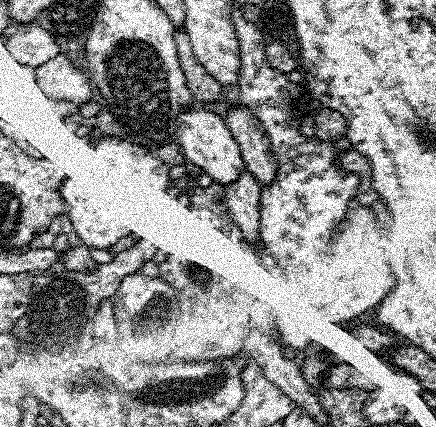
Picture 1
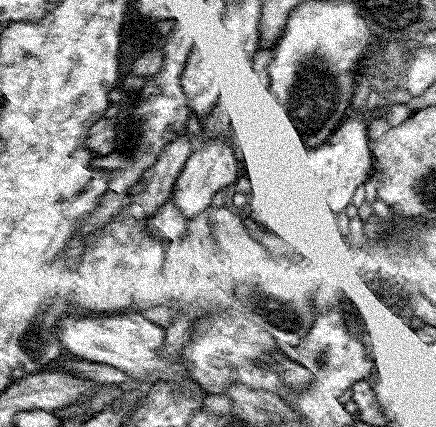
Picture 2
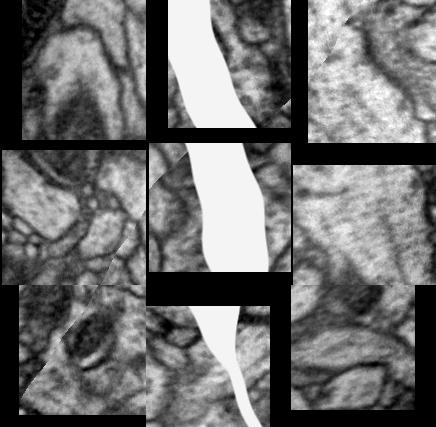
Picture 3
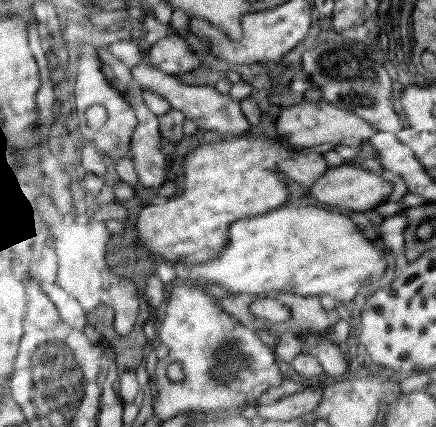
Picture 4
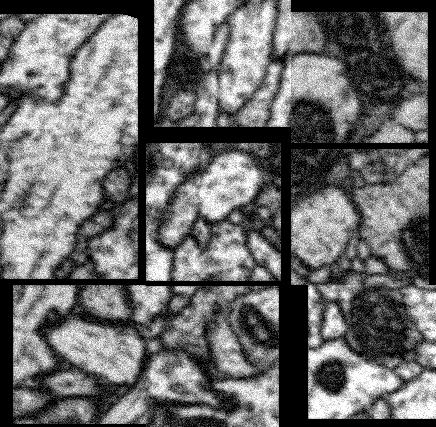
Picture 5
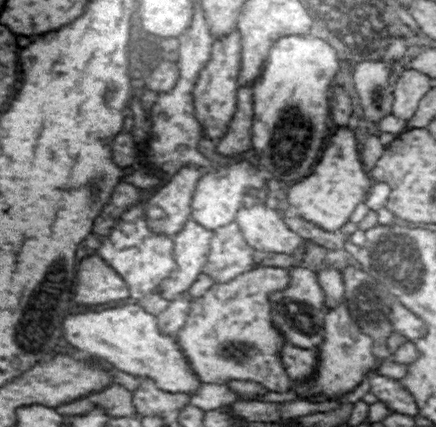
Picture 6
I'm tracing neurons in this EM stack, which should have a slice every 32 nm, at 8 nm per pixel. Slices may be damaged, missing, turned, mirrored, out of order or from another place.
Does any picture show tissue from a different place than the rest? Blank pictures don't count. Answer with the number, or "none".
4

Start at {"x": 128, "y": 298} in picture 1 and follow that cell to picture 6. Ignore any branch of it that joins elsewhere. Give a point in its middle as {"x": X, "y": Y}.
{"x": 300, "y": 312}

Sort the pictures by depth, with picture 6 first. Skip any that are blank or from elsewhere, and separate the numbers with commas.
6, 3, 2, 5, 1

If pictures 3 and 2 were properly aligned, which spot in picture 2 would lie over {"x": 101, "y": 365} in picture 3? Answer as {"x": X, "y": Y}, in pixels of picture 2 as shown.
{"x": 298, "y": 366}

